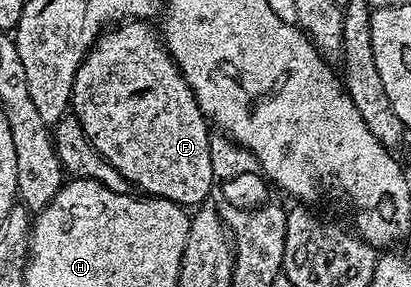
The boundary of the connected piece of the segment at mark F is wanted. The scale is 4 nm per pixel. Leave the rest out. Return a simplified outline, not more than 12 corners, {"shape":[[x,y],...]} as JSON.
{"shape":[[149,23],[74,75],[88,142],[147,196],[212,190],[206,115]]}

